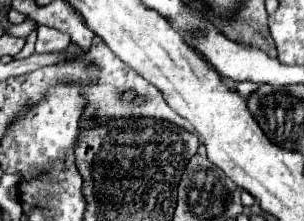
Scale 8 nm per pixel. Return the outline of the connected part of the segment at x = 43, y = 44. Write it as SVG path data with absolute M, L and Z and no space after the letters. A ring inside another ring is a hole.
M38 26L38 40L36 40L36 52L62 52L68 48L70 36L50 28L50 26Z

